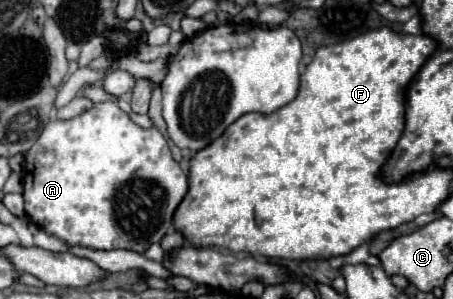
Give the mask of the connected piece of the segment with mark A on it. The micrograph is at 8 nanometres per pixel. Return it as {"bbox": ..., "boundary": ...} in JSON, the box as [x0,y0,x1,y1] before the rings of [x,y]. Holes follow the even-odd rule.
{"bbox":[25,103,187,253],"boundary":[[[97,103],[95,109],[75,119],[49,121],[35,145],[25,153],[25,213],[31,223],[69,247],[79,245],[101,251],[129,249],[143,253],[149,245],[159,243],[167,233],[175,231],[173,215],[187,195],[187,189],[187,173],[173,161],[167,139],[155,127],[143,129],[133,123],[117,103]],[[153,187],[161,189],[163,197],[157,197]]]}

